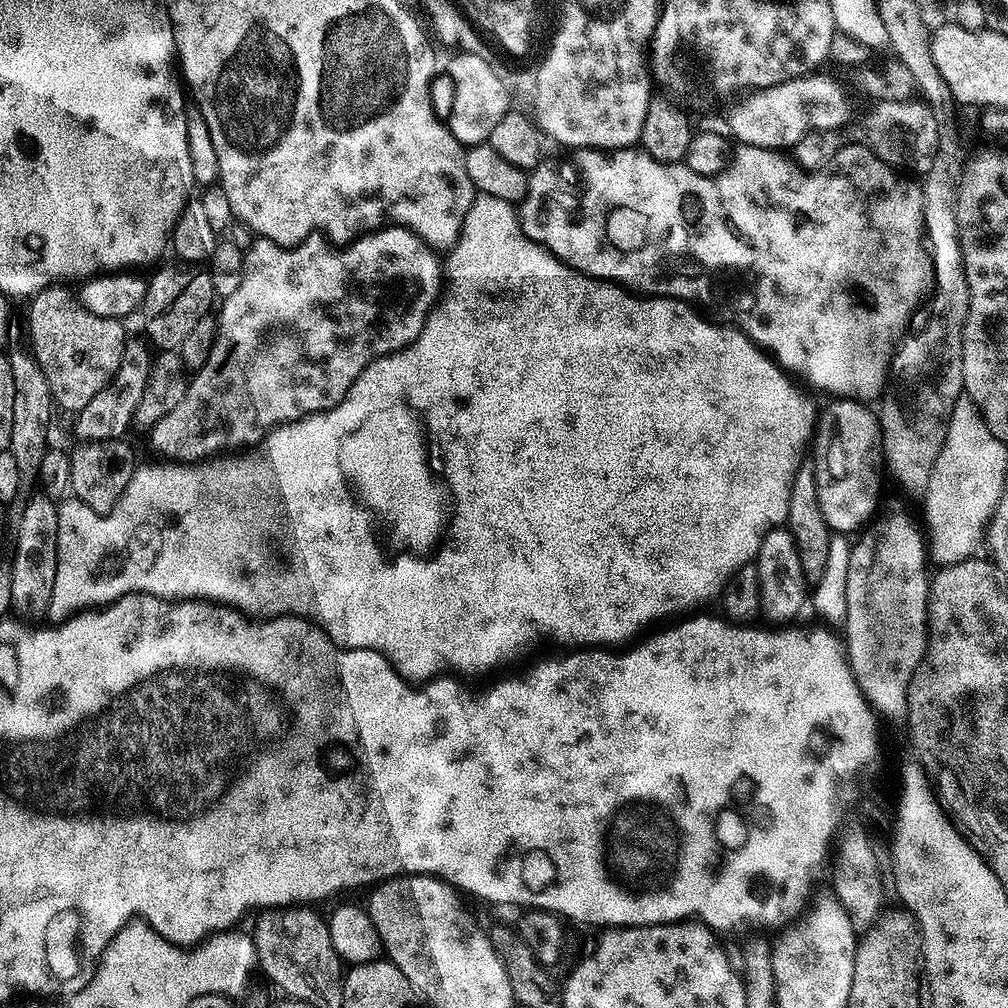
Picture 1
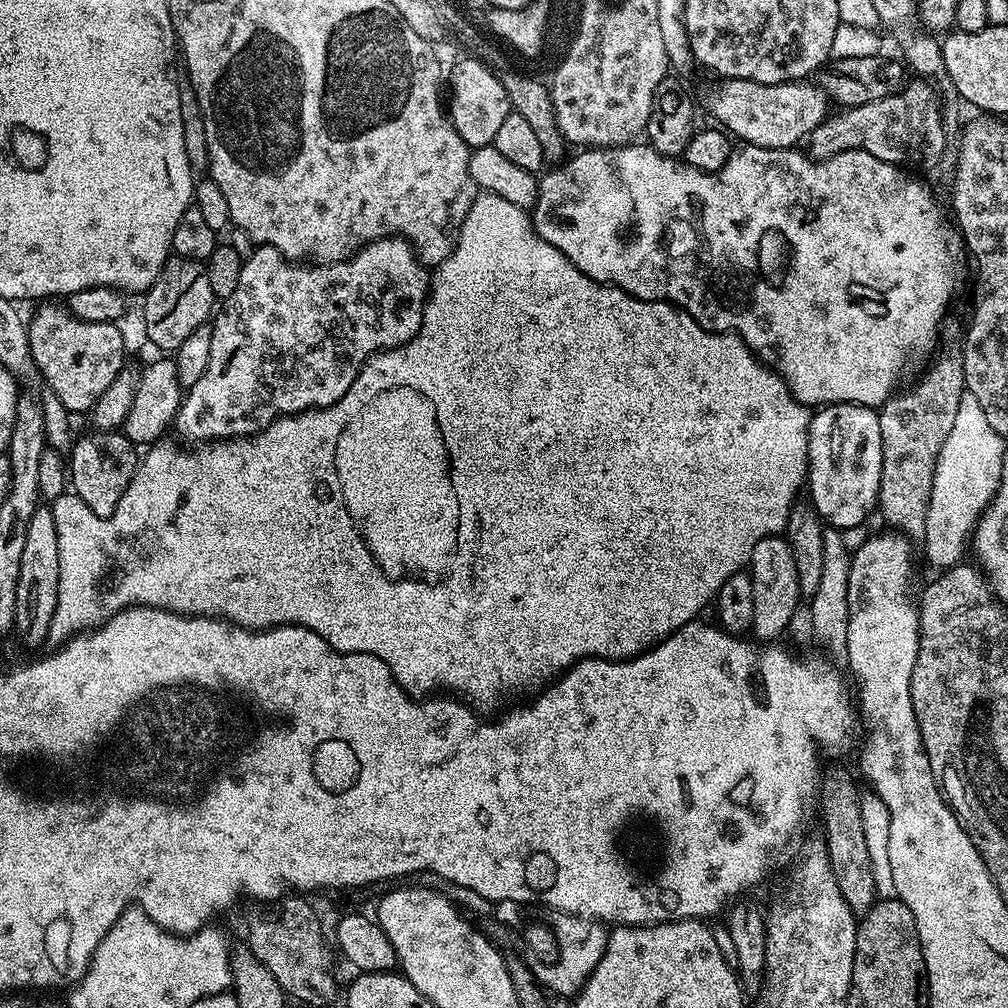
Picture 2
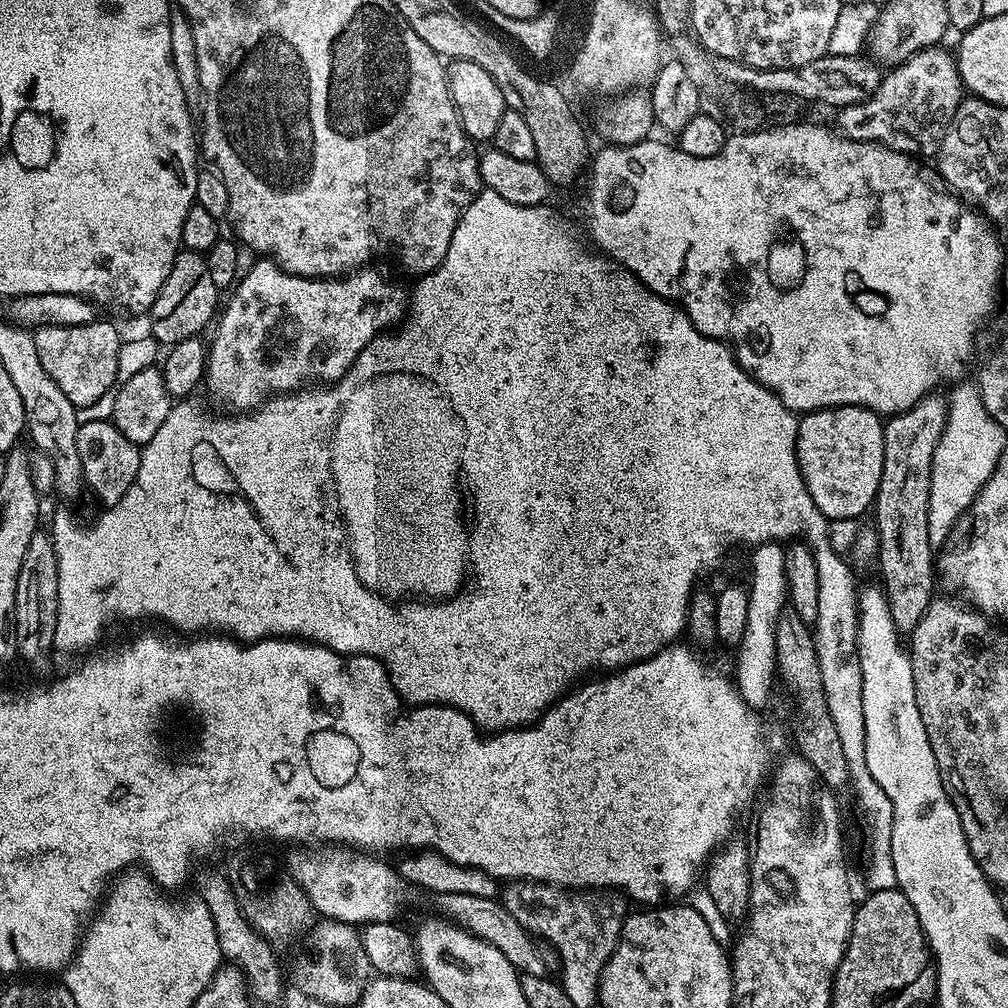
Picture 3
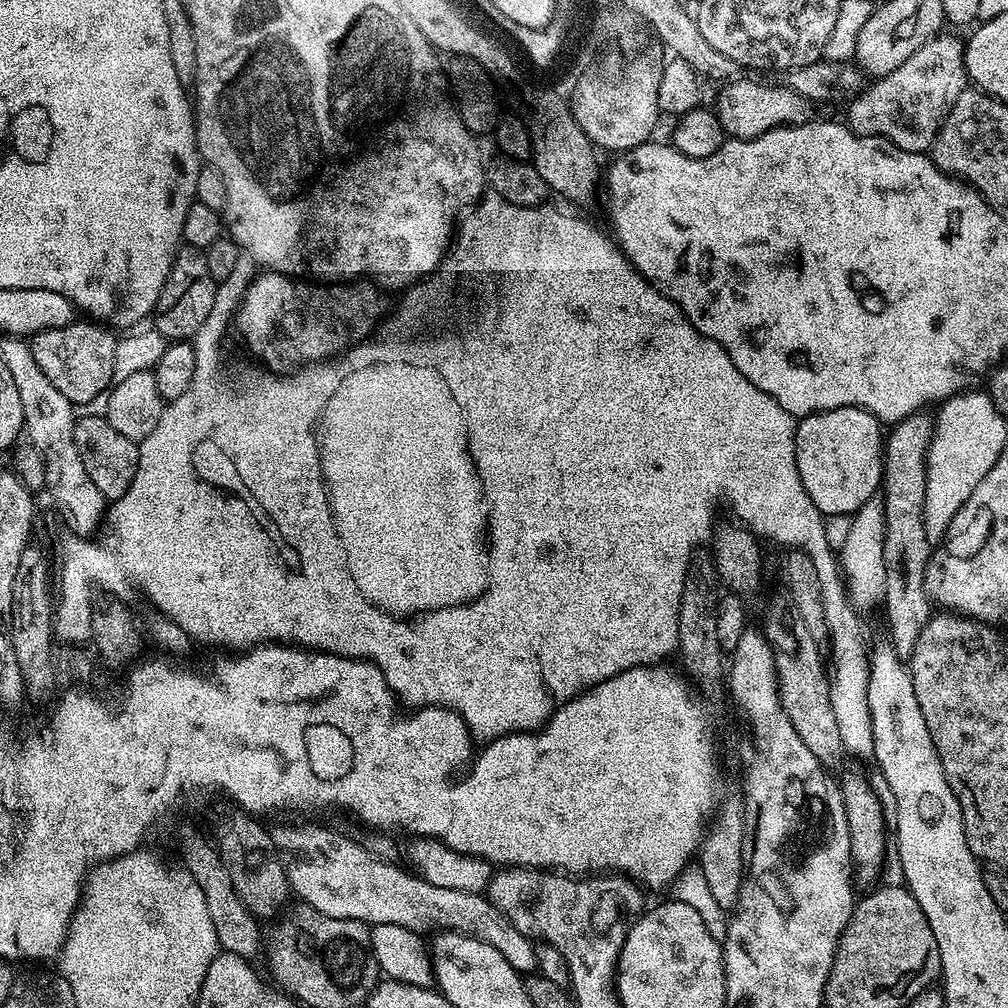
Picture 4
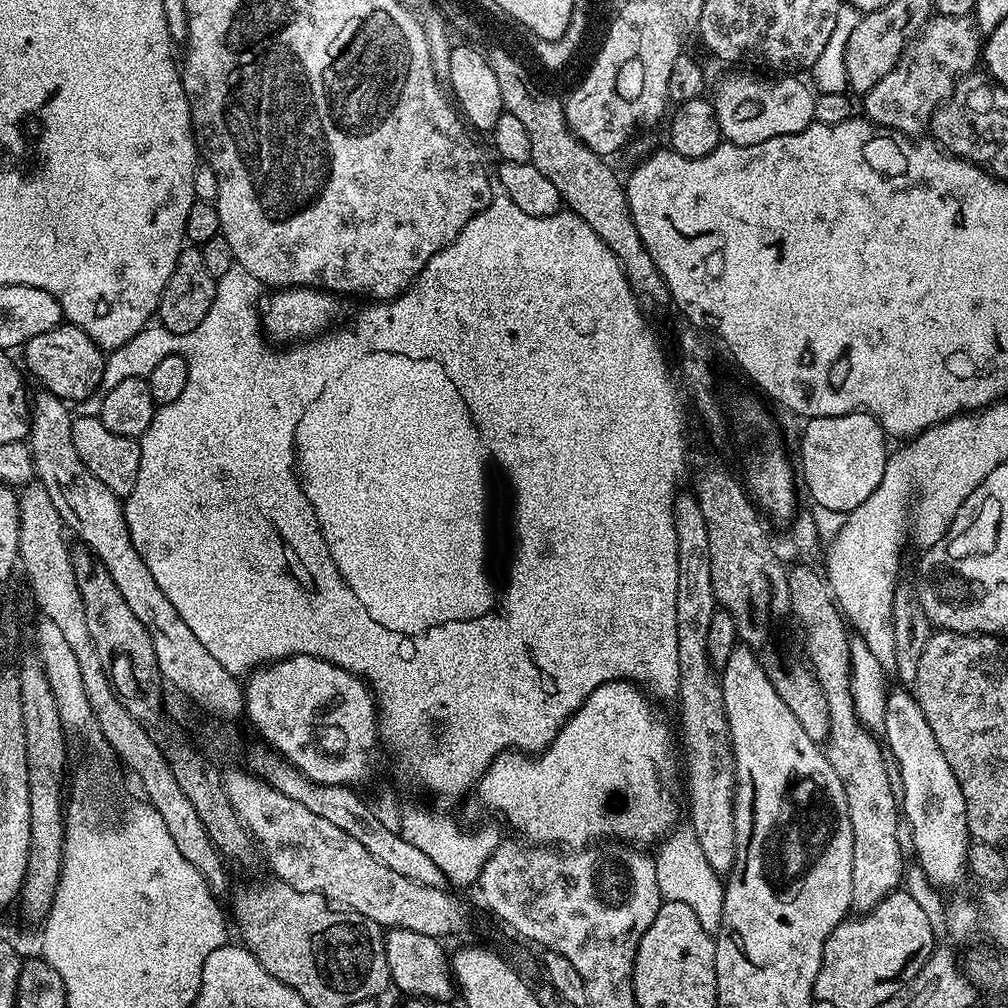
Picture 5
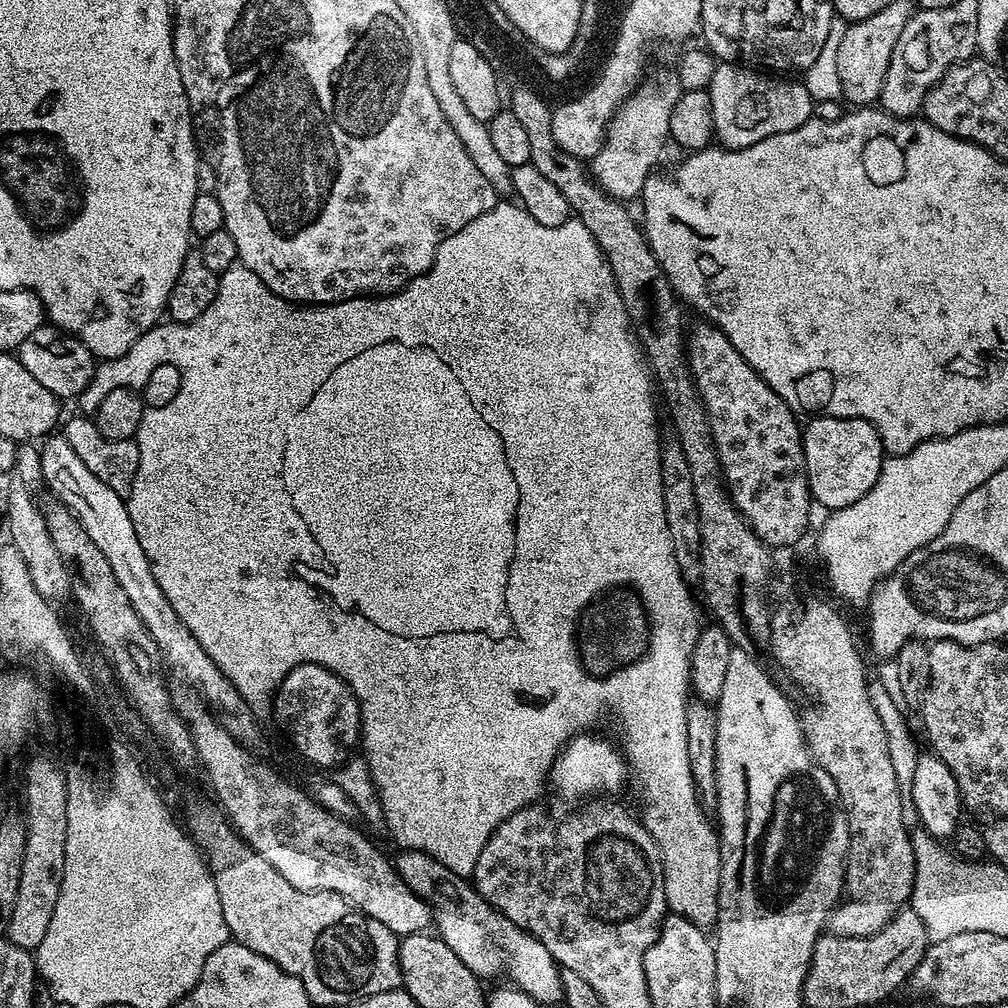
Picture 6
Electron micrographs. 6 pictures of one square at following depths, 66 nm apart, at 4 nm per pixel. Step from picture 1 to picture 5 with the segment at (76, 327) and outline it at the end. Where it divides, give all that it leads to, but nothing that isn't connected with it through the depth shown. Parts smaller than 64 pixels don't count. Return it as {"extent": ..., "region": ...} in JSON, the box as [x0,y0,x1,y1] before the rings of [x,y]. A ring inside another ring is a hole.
{"extent":[23,322,106,402],"region":[[[67,322],[54,330],[46,330],[46,334],[38,334],[38,338],[30,338],[30,342],[23,345],[23,352],[33,378],[40,383],[39,387],[65,402],[86,399],[106,379],[105,349],[99,348],[81,328]]]}

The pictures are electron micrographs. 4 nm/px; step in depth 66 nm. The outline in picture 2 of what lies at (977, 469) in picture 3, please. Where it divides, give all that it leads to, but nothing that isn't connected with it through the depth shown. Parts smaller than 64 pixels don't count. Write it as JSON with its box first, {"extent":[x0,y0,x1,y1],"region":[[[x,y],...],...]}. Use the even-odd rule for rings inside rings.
{"extent":[923,390,1006,570],"region":[[[965,390],[962,394],[962,402],[958,402],[958,415],[954,417],[954,427],[951,428],[946,442],[942,442],[942,454],[938,454],[938,462],[934,470],[934,486],[930,494],[930,506],[926,514],[926,530],[924,531],[923,543],[928,544],[928,560],[936,567],[936,570],[943,570],[946,568],[953,568],[955,564],[961,563],[965,559],[964,548],[966,552],[966,545],[969,543],[970,537],[976,531],[976,523],[980,521],[980,515],[983,514],[984,509],[994,498],[994,494],[1000,485],[1002,478],[1002,462],[1006,459],[1006,452],[1004,452],[1004,444],[1006,444],[1005,437],[999,436],[994,430],[994,426],[990,426],[990,421],[986,419],[986,413],[983,412],[982,406],[978,403],[978,398],[974,398],[974,394],[970,394]]]}

